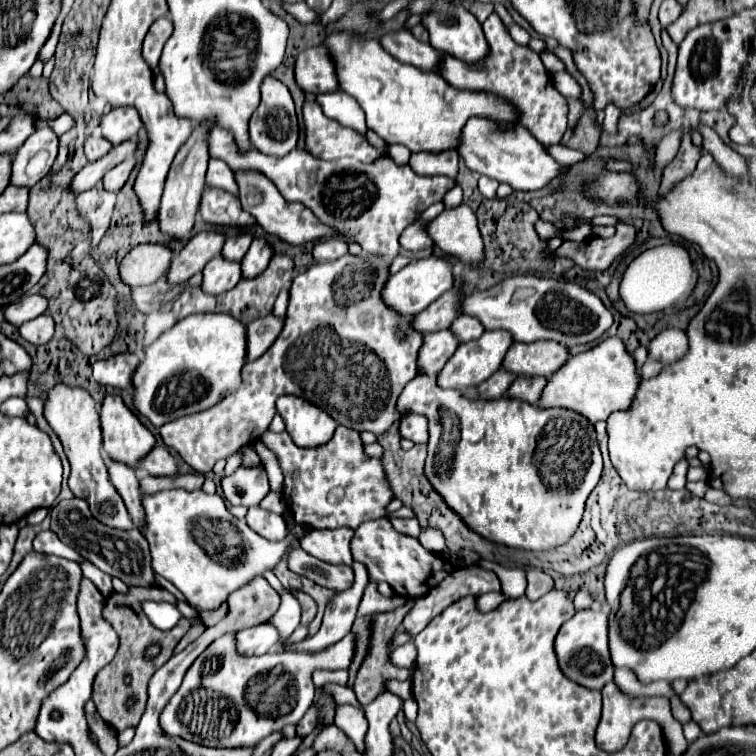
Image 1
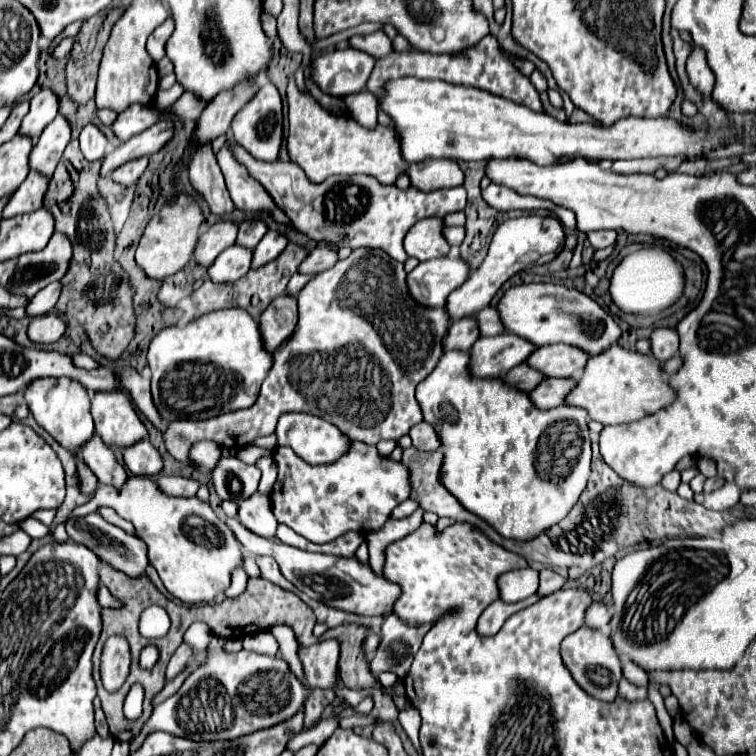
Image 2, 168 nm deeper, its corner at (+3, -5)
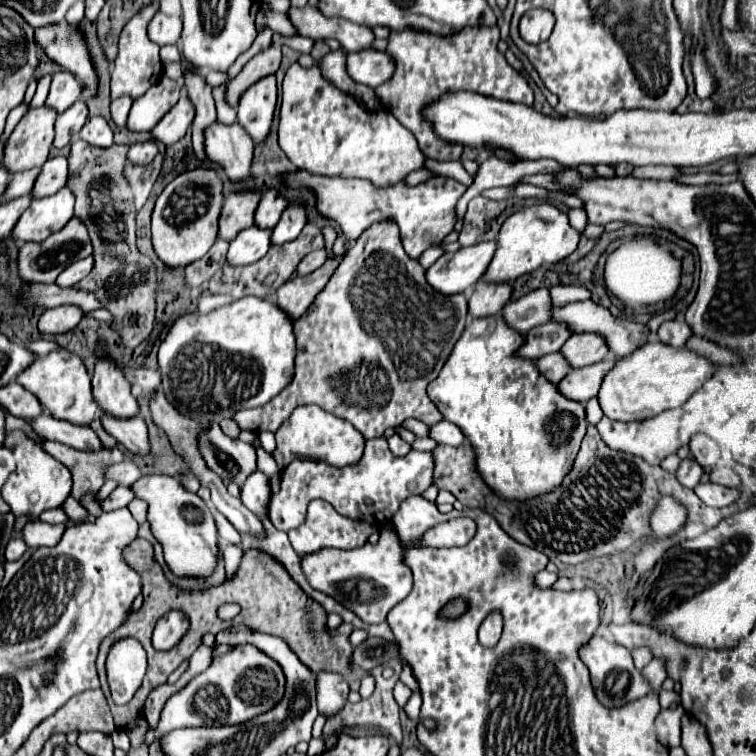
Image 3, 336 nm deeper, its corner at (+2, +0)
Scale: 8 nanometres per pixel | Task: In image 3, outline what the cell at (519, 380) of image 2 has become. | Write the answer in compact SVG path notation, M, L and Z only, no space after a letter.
M560 352L546 354L546 356L538 358L536 364L538 364L538 370L540 370L550 382L554 382L554 384L558 384L558 382L568 374L568 370L570 370L568 360L566 360Z

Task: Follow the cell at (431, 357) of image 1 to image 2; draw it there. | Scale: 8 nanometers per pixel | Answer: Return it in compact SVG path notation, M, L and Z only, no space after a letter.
M465 317L465 319L459 319L459 321L453 321L451 327L449 327L449 333L445 333L445 351L447 349L463 349L463 351L469 351L471 345L477 341L479 337L479 331L477 331L477 325L473 321L473 317Z

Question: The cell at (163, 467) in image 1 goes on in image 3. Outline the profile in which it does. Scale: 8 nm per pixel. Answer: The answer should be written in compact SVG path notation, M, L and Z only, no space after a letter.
M102 414L102 426L110 436L114 436L122 446L126 446L134 454L148 452L148 432L142 416L132 418L116 418L110 414Z

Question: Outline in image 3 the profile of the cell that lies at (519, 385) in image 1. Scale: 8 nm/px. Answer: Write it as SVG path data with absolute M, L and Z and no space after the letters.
M610 358L606 362L598 362L584 368L572 368L568 376L558 384L560 392L564 396L570 396L576 402L586 402L590 398L598 396L598 388L610 368L614 368L616 358Z

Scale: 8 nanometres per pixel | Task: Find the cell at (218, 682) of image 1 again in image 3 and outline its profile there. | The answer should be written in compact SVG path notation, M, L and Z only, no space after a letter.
M242 644L234 646L224 656L212 660L210 668L198 674L184 690L176 692L164 706L162 718L156 730L148 730L146 742L152 744L162 734L176 728L192 726L222 726L222 724L242 724L258 714L268 712L278 704L284 694L284 672L272 658L260 652L256 646Z

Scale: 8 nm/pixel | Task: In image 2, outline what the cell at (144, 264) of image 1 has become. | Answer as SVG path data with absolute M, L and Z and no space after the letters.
M181 195L173 203L165 205L161 209L161 213L149 221L149 225L141 237L141 243L135 251L137 267L141 267L149 279L157 279L157 281L163 281L165 277L177 273L181 267L185 267L191 261L191 253L193 253L197 237L199 237L201 223L203 223L201 209L189 197Z

